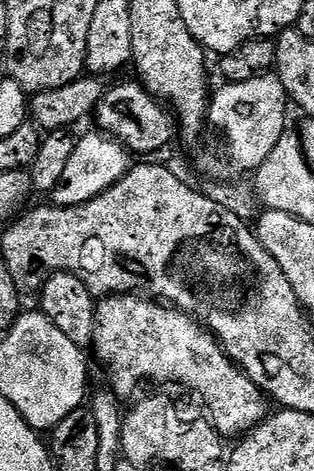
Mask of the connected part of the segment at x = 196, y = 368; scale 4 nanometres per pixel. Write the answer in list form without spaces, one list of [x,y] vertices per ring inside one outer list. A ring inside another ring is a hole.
[[[136,292],[101,297],[96,307],[96,331],[92,340],[101,364],[108,369],[108,374],[112,377],[111,389],[115,390],[117,395],[132,394],[143,382],[181,382],[204,397],[211,421],[224,436],[243,436],[260,425],[270,413],[269,399],[265,391],[229,357],[216,334],[192,315],[176,309],[171,304],[141,296]]]

